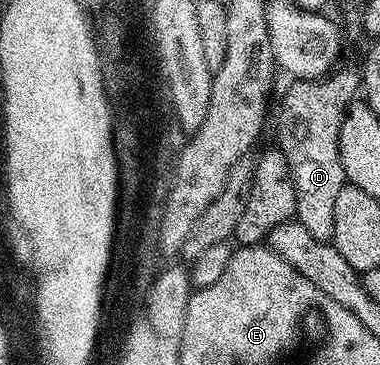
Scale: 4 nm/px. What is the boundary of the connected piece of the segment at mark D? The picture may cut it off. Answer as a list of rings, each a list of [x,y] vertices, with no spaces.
[[[340,65],[322,79],[298,79],[289,84],[280,99],[276,131],[280,134],[278,149],[286,157],[286,165],[290,165],[290,177],[294,181],[294,219],[306,225],[311,236],[327,243],[334,233],[334,201],[346,185],[338,137],[344,112],[361,90],[362,75],[357,68],[355,71],[352,67]]]

